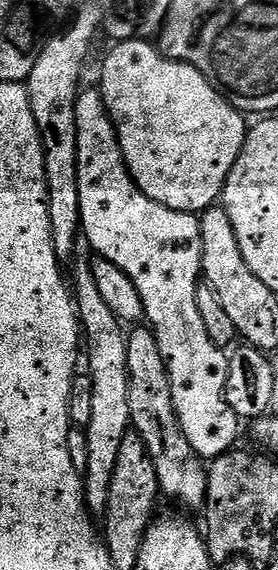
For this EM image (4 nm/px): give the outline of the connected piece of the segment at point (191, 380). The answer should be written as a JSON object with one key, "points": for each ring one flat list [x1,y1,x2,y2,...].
{"points":[[82,91,75,106,77,127,77,173,79,174,79,210,81,211,81,232,89,239,96,255,107,258,135,282,139,298,143,298,145,320,153,329,159,342,159,354,163,354,165,369,169,375,171,398,175,406,177,421,181,423,185,437,197,455,202,458,216,458,230,451,237,440,239,418,227,406,225,383,229,369,229,356,209,337,201,304,197,301,197,280,202,279,201,270,201,221,194,213,171,210,143,194,133,181,133,175,125,164,121,143,117,140,117,126,105,109,105,100,100,91]]}

